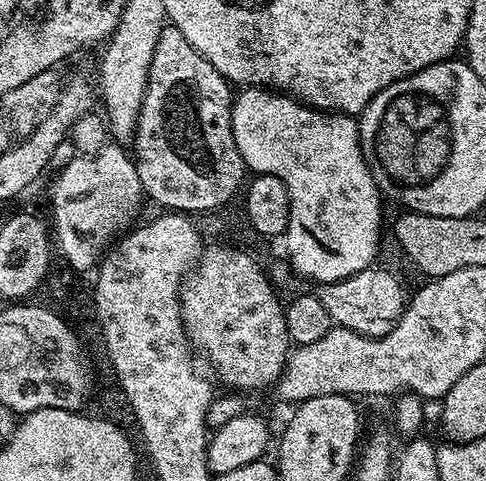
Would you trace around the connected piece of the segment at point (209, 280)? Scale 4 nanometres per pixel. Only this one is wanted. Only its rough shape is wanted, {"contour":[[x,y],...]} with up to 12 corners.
{"contour":[[200,251],[179,289],[220,385],[278,385],[284,301],[250,251]]}

